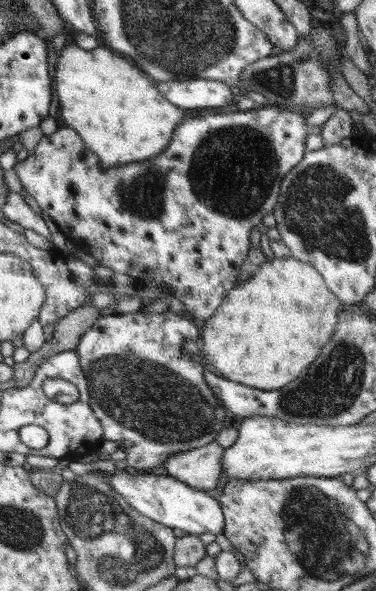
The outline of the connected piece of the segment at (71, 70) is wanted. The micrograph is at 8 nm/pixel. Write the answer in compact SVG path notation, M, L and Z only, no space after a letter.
M77 45L64 46L56 62L56 96L60 101L62 120L66 126L78 132L79 140L84 142L83 146L92 150L105 168L156 158L168 148L174 130L186 118L185 110L163 97L150 76L126 58L112 53L101 45L90 52L82 50Z

